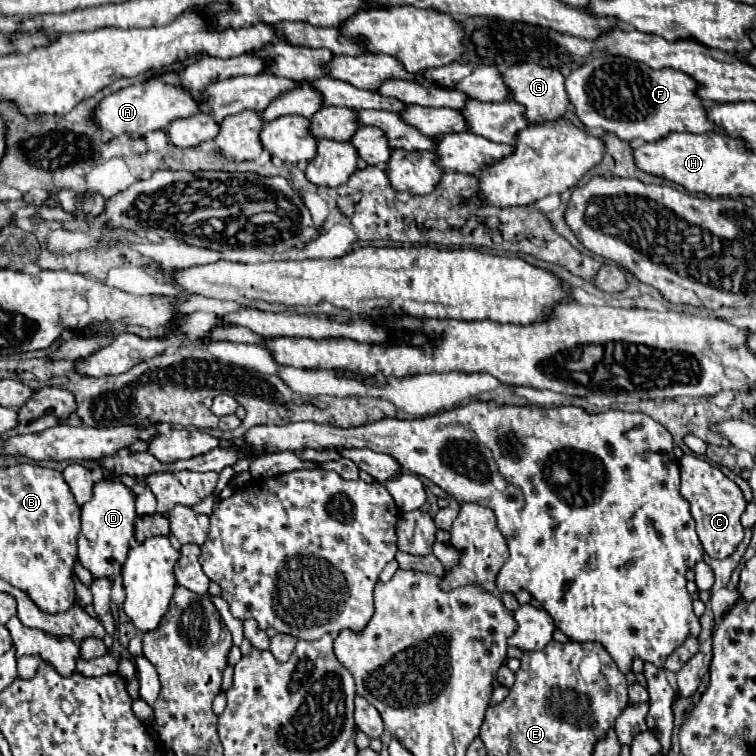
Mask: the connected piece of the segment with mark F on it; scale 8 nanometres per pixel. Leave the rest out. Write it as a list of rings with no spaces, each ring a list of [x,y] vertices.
[[[596,58],[566,78],[566,92],[586,128],[604,128],[622,140],[656,142],[672,132],[704,134],[718,130],[708,120],[706,106],[698,96],[698,82],[678,70],[654,70],[626,58]]]

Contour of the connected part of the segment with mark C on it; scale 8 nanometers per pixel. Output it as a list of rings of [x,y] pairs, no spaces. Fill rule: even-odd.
[[[684,454],[678,460],[678,466],[680,466],[680,494],[692,508],[692,516],[696,520],[696,534],[704,546],[704,552],[712,558],[730,556],[744,538],[740,516],[746,508],[746,500],[742,496],[742,490],[718,468],[696,458],[694,454]]]

